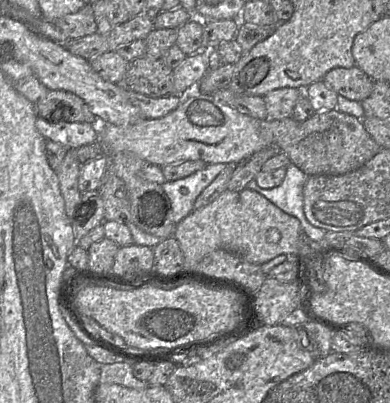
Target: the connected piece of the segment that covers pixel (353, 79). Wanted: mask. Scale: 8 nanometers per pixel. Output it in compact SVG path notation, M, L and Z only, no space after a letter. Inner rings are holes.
M358 66L331 69L322 81L338 95L358 102L369 97L374 88L374 80Z

